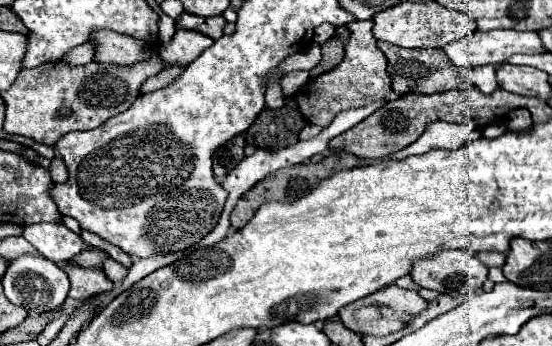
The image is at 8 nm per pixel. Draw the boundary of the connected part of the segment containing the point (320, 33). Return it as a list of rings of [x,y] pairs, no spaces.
[[[323,23],[315,29],[313,40],[322,45],[334,35],[335,29],[336,27],[331,23]]]

